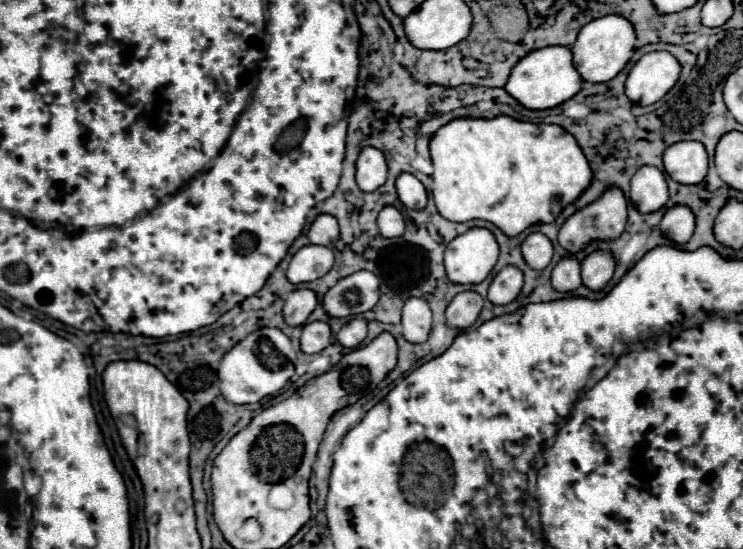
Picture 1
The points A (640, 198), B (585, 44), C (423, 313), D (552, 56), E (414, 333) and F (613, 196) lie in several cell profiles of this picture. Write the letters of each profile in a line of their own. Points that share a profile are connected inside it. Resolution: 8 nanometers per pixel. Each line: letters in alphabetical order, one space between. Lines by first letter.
A
B
C E
D
F

